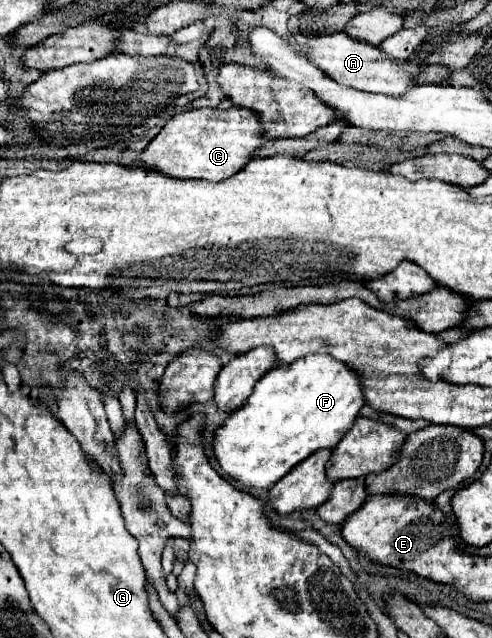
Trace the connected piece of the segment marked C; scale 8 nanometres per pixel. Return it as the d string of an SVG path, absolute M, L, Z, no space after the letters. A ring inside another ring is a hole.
M231 106L229 110L187 110L167 120L163 130L141 152L135 166L161 172L169 178L201 178L219 182L233 176L249 160L253 160L253 152L259 148L261 136L261 120L247 108Z

